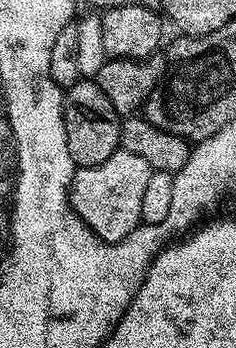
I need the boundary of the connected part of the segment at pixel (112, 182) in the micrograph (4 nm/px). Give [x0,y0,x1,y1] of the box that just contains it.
[69,148,152,242]

